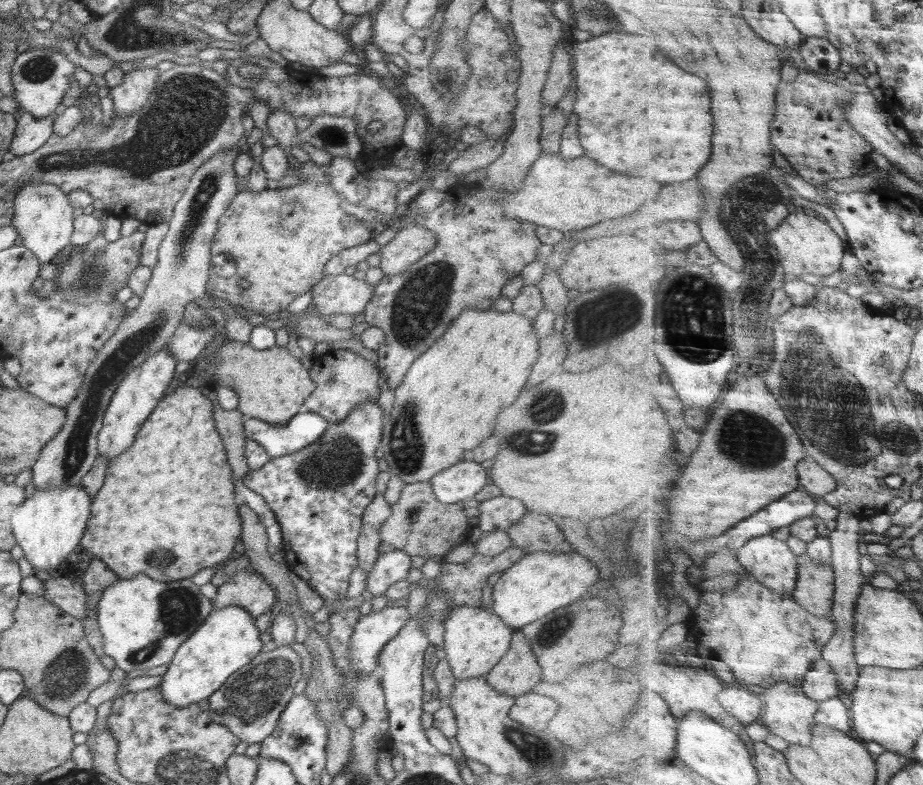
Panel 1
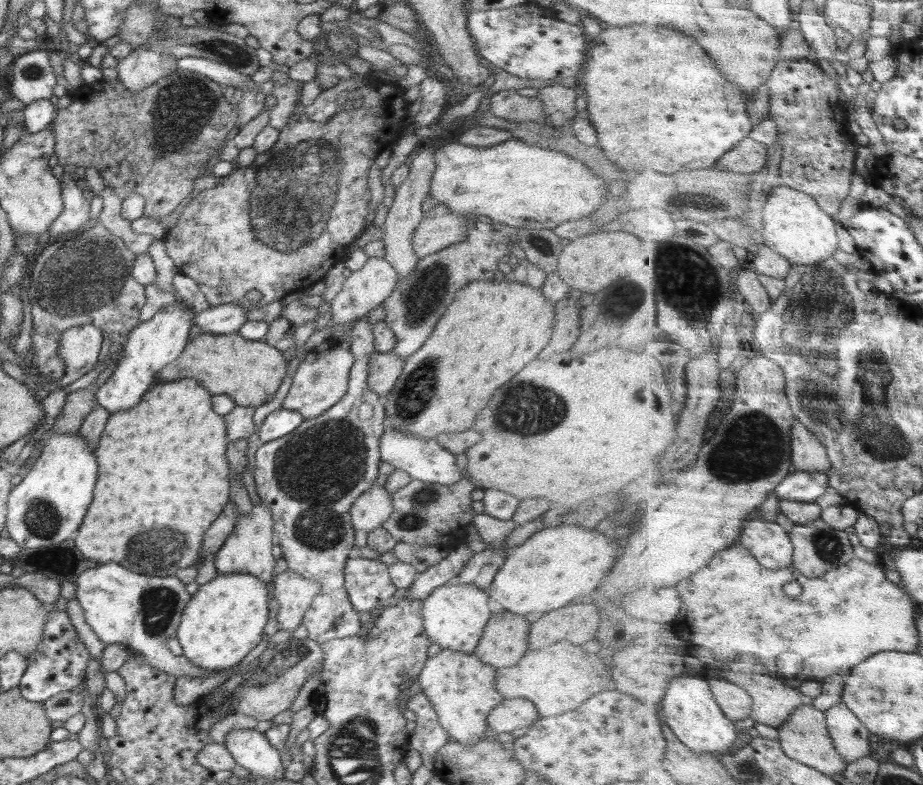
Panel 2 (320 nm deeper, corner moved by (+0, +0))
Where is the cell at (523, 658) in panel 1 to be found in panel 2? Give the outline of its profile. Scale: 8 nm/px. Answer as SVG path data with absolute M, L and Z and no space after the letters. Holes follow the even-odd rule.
M510 611L492 613L482 636L473 652L482 662L489 664L495 669L514 666L529 649L527 616L514 614Z

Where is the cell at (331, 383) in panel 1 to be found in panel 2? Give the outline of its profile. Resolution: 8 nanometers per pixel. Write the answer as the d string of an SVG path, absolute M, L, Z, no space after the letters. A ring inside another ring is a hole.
M331 337L318 344L300 362L290 386L282 409L298 412L305 419L321 416L334 407L348 390L350 369L355 358L350 350L350 343L341 338Z

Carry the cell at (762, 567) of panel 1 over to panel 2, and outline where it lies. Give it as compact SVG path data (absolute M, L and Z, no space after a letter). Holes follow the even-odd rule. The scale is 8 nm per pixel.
M758 515L751 517L745 524L739 543L749 548L753 552L753 556L764 564L766 568L780 570L792 567L795 564L795 544L793 543L793 537L777 521L765 519Z

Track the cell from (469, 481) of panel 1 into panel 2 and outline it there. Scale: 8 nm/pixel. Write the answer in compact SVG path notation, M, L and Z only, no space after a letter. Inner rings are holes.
M387 425L379 440L379 451L382 461L425 483L450 486L462 478L462 470L456 465L455 454L446 450L436 439L419 439Z

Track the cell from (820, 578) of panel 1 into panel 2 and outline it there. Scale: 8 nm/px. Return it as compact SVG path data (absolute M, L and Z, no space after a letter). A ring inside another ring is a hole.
M818 519L808 524L796 523L790 533L795 544L794 566L810 578L825 575L827 572L836 570L845 564L853 563L857 559L855 546L850 540L850 533L846 530L834 528L824 519Z

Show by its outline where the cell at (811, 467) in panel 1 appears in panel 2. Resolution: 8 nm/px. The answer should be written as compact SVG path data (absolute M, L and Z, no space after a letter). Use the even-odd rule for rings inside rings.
M798 419L793 428L793 461L795 470L813 473L828 473L833 465L818 435Z

